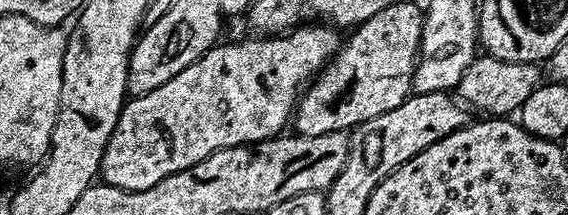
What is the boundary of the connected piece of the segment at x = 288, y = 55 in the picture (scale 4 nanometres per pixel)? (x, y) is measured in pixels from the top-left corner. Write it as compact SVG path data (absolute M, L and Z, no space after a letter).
M307 24L299 27L297 30L291 30L281 36L250 36L247 42L230 42L227 46L223 44L215 45L213 50L203 54L197 62L192 63L184 72L180 72L168 80L168 84L162 84L152 92L148 92L139 98L131 97L122 108L122 115L118 118L118 124L112 136L106 142L106 151L102 157L100 167L100 178L105 185L115 186L121 190L147 190L160 180L172 176L176 172L184 172L192 168L200 160L204 160L209 154L214 154L217 150L223 150L229 146L249 146L255 142L264 142L271 138L277 138L283 133L282 130L291 121L296 107L300 102L300 91L327 65L328 62L338 53L340 49L339 31L326 24Z

